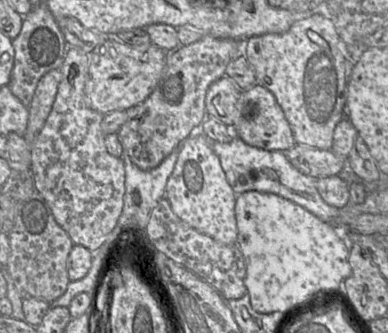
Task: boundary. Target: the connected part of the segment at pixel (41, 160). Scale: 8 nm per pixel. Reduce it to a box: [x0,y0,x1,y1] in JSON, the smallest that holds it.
[31,46,125,250]

